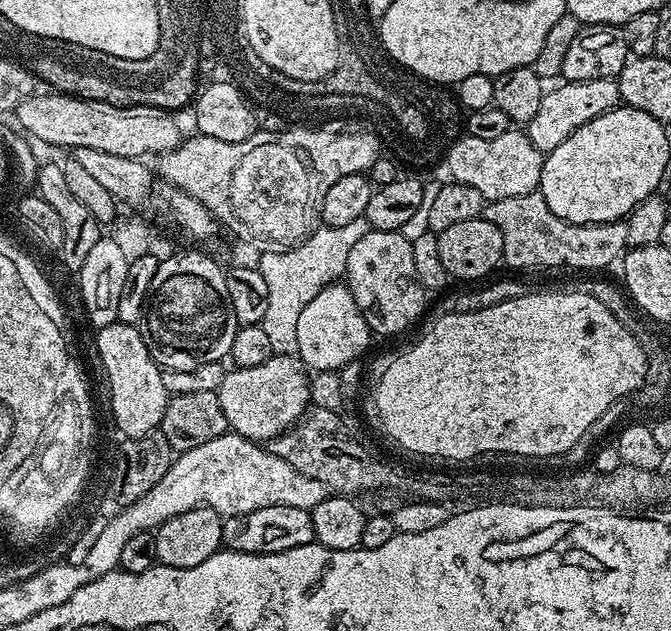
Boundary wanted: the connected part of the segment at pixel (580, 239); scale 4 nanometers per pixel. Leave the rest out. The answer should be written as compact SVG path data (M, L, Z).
M539 190L493 200L483 209L482 216L498 226L504 243L503 263L512 268L604 268L616 252L612 245L613 225L566 222L546 206L546 198Z

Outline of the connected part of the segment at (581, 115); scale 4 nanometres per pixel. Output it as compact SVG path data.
M597 78L593 81L574 81L572 83L561 83L561 88L556 88L553 92L545 91L541 98L541 105L538 108L538 114L535 114L532 121L526 125L526 131L530 142L542 153L550 153L574 130L578 130L586 122L606 114L621 103L619 86L615 79Z

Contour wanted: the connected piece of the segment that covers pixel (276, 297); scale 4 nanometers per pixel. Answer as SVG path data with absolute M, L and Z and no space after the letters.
M365 218L354 219L349 225L321 227L311 233L296 248L284 252L263 252L256 264L266 281L269 301L266 306L262 326L269 336L270 346L275 355L295 355L298 344L298 317L306 308L306 303L324 289L326 284L337 281L344 273L350 250L371 228Z

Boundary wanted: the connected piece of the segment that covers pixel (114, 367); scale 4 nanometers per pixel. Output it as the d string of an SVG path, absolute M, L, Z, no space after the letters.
M119 322L99 329L95 333L96 352L100 355L100 364L108 375L108 392L112 395L112 416L118 427L124 431L125 437L145 436L147 432L155 432L162 422L162 414L166 414L169 393L162 386L162 369L154 362L150 350L144 341L144 333L137 325Z

